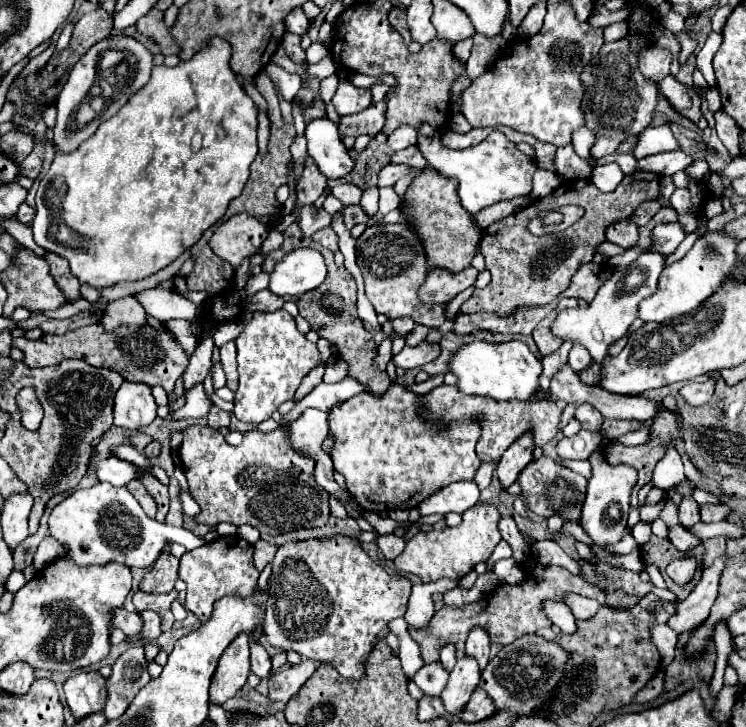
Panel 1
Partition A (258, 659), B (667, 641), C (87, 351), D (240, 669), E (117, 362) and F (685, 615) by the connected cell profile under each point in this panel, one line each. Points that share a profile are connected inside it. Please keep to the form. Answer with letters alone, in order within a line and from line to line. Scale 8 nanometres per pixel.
A
B
C E
D
F

